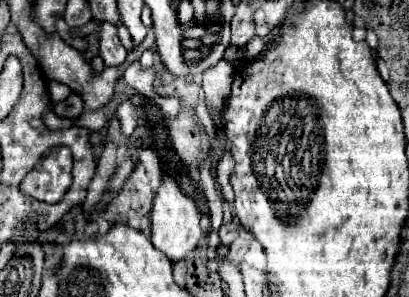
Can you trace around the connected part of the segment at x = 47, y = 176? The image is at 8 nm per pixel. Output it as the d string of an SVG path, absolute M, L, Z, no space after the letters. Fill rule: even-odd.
M56 146L40 160L40 164L32 172L28 172L28 176L20 184L20 190L34 200L56 204L64 198L70 186L72 186L70 148Z

